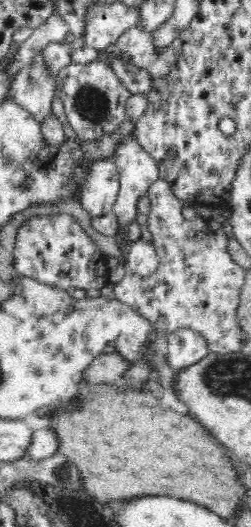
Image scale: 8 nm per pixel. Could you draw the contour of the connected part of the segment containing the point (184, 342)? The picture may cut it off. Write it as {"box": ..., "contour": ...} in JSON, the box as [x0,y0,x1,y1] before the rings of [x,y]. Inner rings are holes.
{"box":[167,327,209,371],"contour":[[[181,327],[168,334],[167,364],[175,371],[199,362],[209,353],[207,339],[199,331]]]}

